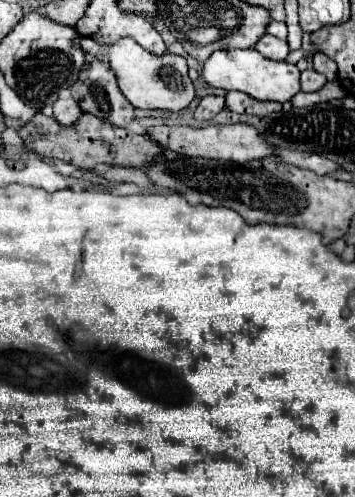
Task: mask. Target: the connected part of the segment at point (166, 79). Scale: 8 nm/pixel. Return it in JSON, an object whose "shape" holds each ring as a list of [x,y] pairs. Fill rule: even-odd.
{"shape":[[[83,37],[81,49],[93,57],[105,55],[111,61],[111,69],[117,75],[119,89],[127,97],[127,101],[137,109],[161,109],[161,111],[181,111],[195,99],[193,81],[187,77],[187,63],[179,55],[165,53],[163,57],[155,57],[153,53],[143,51],[141,45],[125,37],[115,45],[97,45],[93,39]]]}

